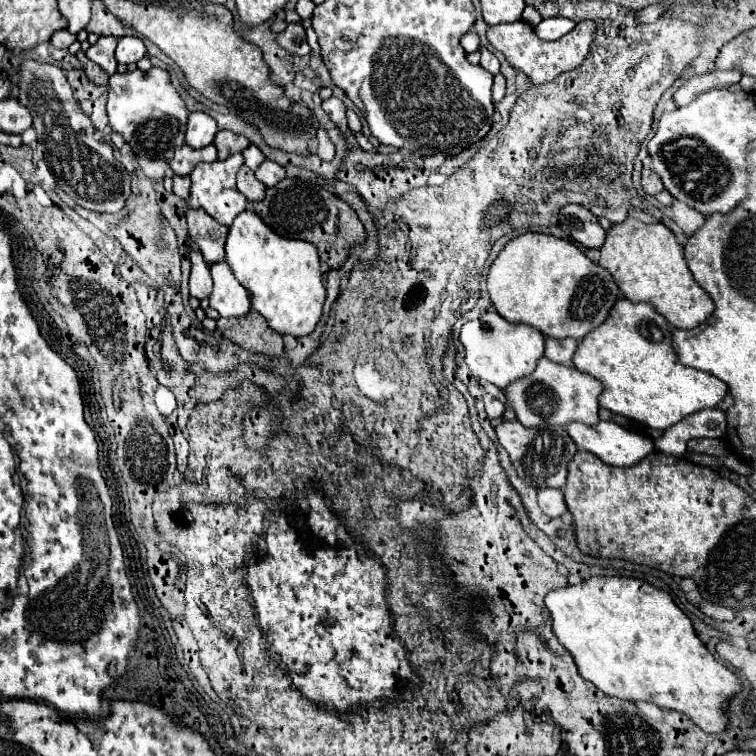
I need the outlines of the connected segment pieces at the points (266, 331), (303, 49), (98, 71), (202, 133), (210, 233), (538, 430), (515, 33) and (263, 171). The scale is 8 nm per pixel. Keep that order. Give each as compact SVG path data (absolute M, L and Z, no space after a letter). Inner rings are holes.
M254 309L242 319L218 319L218 331L224 339L230 339L256 355L264 355L268 359L278 359L284 355L282 335L274 333L264 317L260 317Z
M290 23L286 27L286 31L278 35L278 41L292 55L310 55L310 45L306 41L306 33L304 33L304 27L300 23Z
M78 51L76 57L78 57L78 61L80 61L84 73L88 75L88 79L90 79L94 85L98 85L98 87L106 87L108 75L102 71L102 67L96 65L94 61L90 61L90 59L84 55L84 51Z
M190 113L186 129L186 145L192 149L202 149L214 141L218 133L216 121L206 113Z
M188 209L186 219L188 219L190 239L196 243L196 247L204 255L204 261L208 265L224 261L224 241L228 235L228 227L222 227L212 217L208 217L208 213L200 209L196 211Z
M502 421L496 427L500 445L508 451L510 461L518 477L536 489L542 487L564 487L568 463L576 453L574 441L568 437L564 427L524 427L520 421Z
M584 19L576 25L576 29L572 29L572 33L564 35L562 39L542 41L534 33L532 25L528 25L526 21L516 21L512 25L488 27L486 37L488 37L488 41L494 49L504 53L504 57L508 59L508 63L516 71L524 73L530 79L532 85L542 85L542 83L554 81L560 73L566 73L566 71L572 71L572 69L580 67L584 63L584 59L588 57L590 49L592 49L592 41L594 41L596 31L598 31L598 23L590 21L590 19Z
M266 159L258 169L256 169L256 177L266 185L266 187L274 187L278 181L282 181L286 177L286 171L282 165Z

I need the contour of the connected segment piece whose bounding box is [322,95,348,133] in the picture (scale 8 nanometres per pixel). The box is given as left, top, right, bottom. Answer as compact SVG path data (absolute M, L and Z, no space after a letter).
M330 97L322 103L322 109L330 115L330 119L336 123L336 127L344 133L348 127L346 127L346 105L338 99L338 97Z

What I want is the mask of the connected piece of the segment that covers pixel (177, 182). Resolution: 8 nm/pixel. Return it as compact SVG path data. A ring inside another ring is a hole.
M174 177L174 193L186 199L190 193L190 177Z

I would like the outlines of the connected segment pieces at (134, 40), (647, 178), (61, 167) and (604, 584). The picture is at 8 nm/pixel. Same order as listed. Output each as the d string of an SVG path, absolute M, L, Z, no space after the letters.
M122 37L116 47L116 61L130 65L146 57L146 45L138 37Z
M644 167L642 169L642 189L648 193L648 195L656 195L656 193L660 193L664 187L662 187L662 181L652 173L652 169L650 167Z
M32 59L22 61L18 81L18 101L28 107L34 117L34 129L38 131L38 141L44 145L44 161L48 163L52 175L56 177L62 191L82 205L100 213L116 213L124 207L130 195L130 175L124 165L112 155L112 147L104 141L94 139L94 129L88 117L76 105L72 89L58 65L38 63Z
M606 575L554 589L544 597L544 603L552 617L554 635L572 653L580 675L600 691L626 701L650 701L662 709L680 711L706 733L724 731L728 699L738 693L742 685L738 677L704 647L690 619L676 607L666 591L632 577Z

